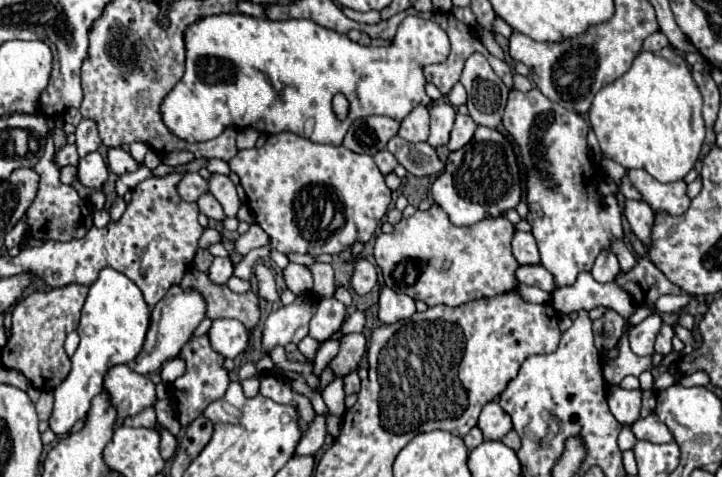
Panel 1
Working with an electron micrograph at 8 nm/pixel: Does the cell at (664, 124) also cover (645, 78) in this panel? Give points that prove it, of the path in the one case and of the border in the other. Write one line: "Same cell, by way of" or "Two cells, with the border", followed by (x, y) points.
Same cell, by way of (659, 85)

